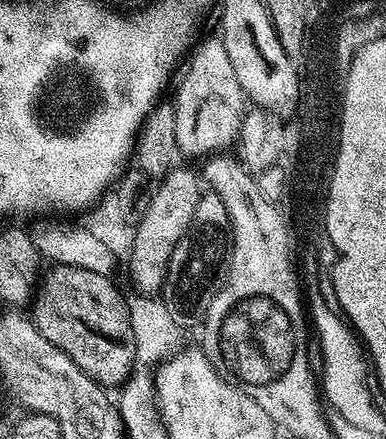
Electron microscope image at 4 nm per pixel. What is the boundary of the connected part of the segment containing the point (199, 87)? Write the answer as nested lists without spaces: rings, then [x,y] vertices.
[[[212,36],[198,46],[187,59],[188,71],[176,90],[174,105],[178,148],[185,159],[203,159],[227,151],[224,149],[241,137],[240,127],[246,113],[246,99],[238,84],[238,76],[234,76],[230,56],[226,56],[224,41],[218,36]]]

